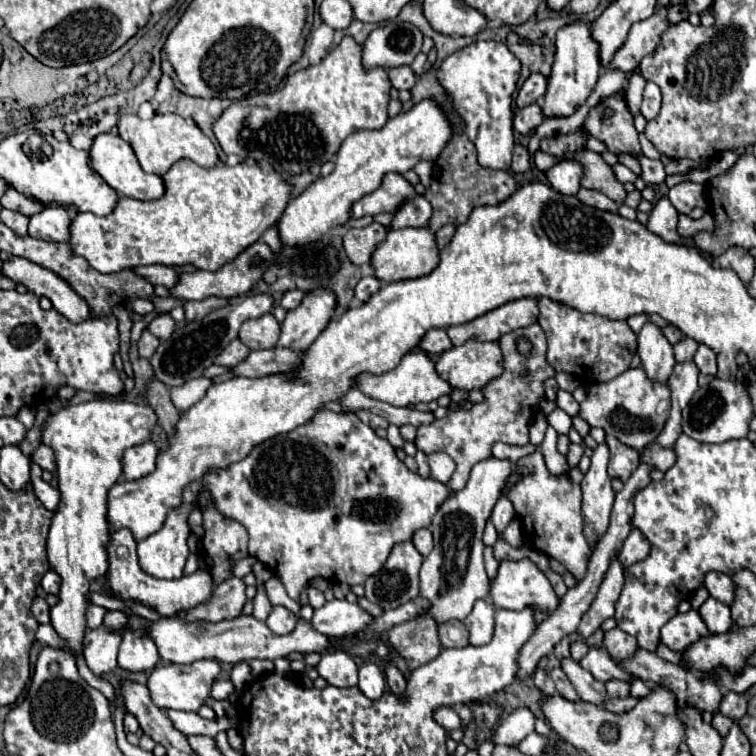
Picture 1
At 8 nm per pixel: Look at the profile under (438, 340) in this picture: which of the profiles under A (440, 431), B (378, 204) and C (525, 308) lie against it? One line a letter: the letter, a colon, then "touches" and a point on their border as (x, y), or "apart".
A: apart
B: apart
C: touches (449, 337)

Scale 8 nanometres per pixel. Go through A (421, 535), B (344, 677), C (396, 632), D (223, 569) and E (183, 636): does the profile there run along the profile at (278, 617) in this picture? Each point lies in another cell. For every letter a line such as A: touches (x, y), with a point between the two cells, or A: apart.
A: apart
B: apart
C: apart
D: apart
E: touches (279, 633)

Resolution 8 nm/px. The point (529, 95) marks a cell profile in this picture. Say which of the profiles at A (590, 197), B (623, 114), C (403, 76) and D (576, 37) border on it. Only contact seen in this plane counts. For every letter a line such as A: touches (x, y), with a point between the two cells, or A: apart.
A: apart
B: apart
C: apart
D: touches (546, 86)

